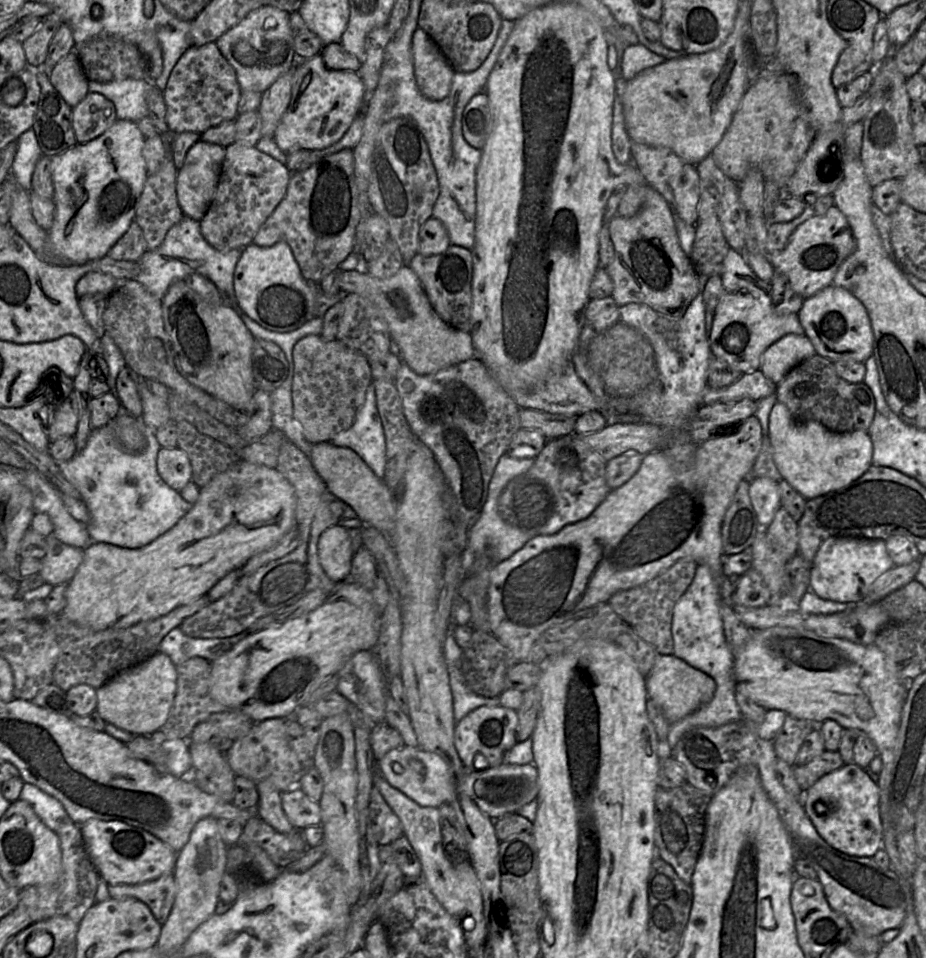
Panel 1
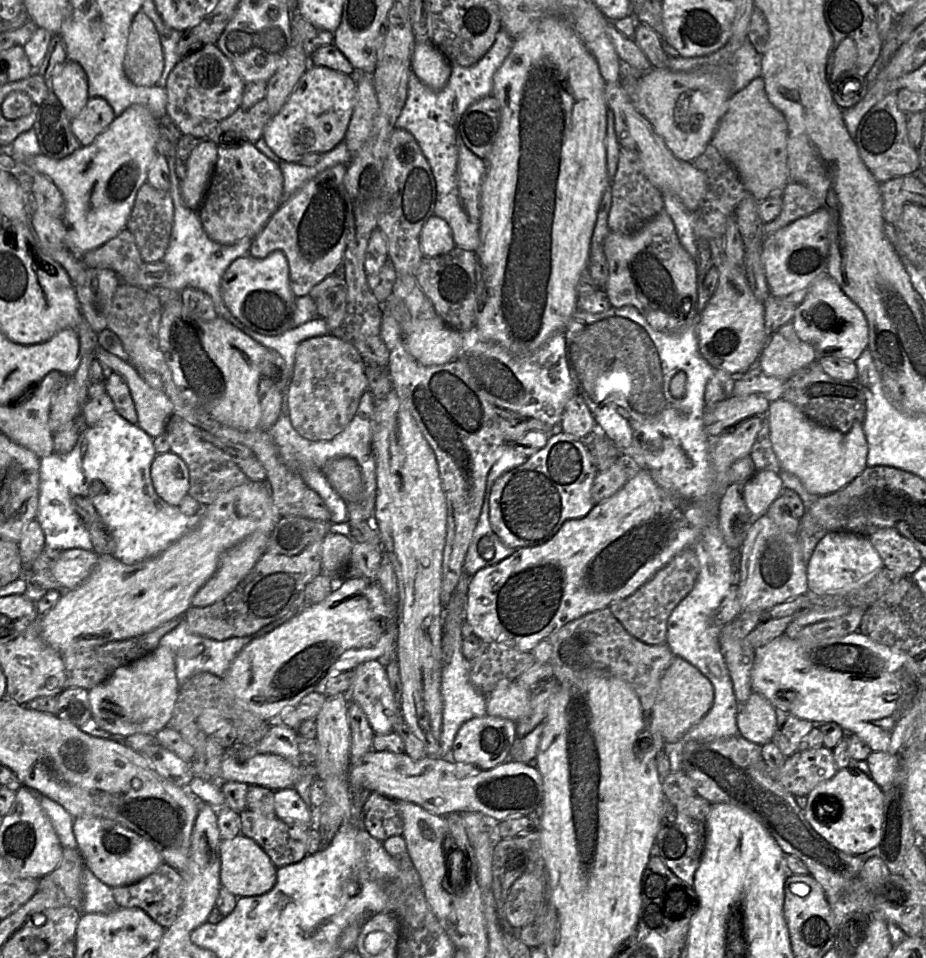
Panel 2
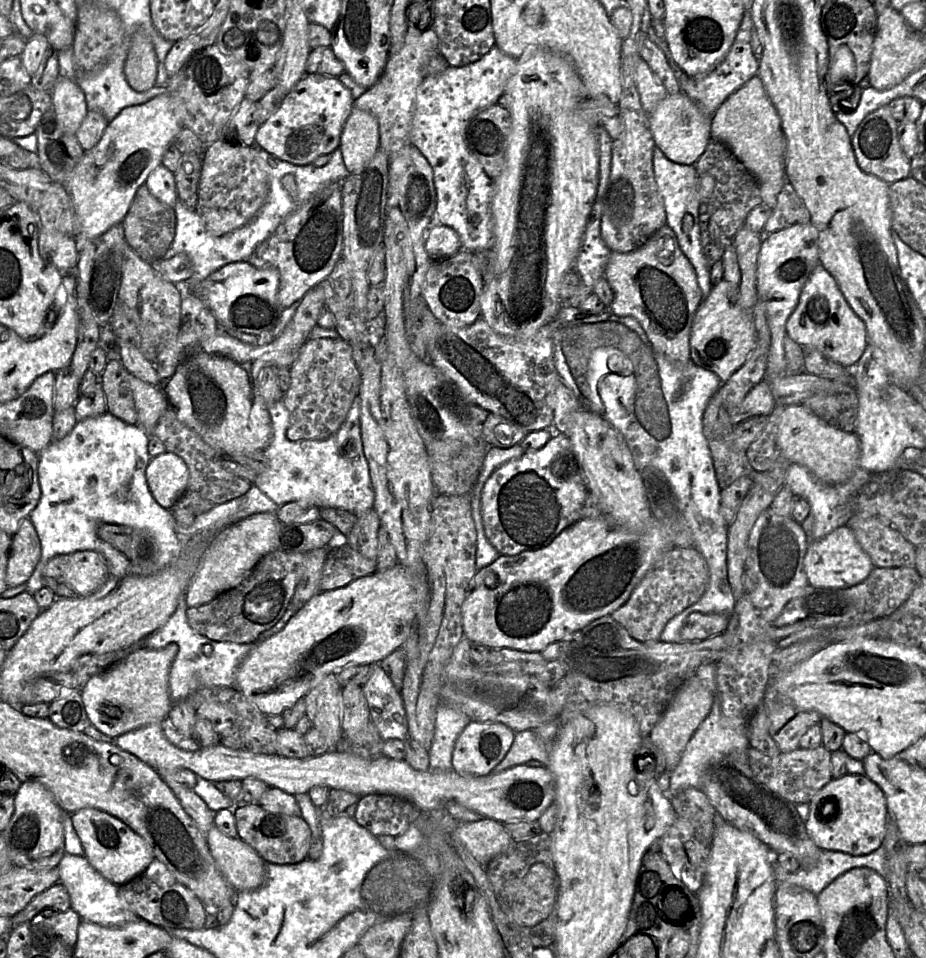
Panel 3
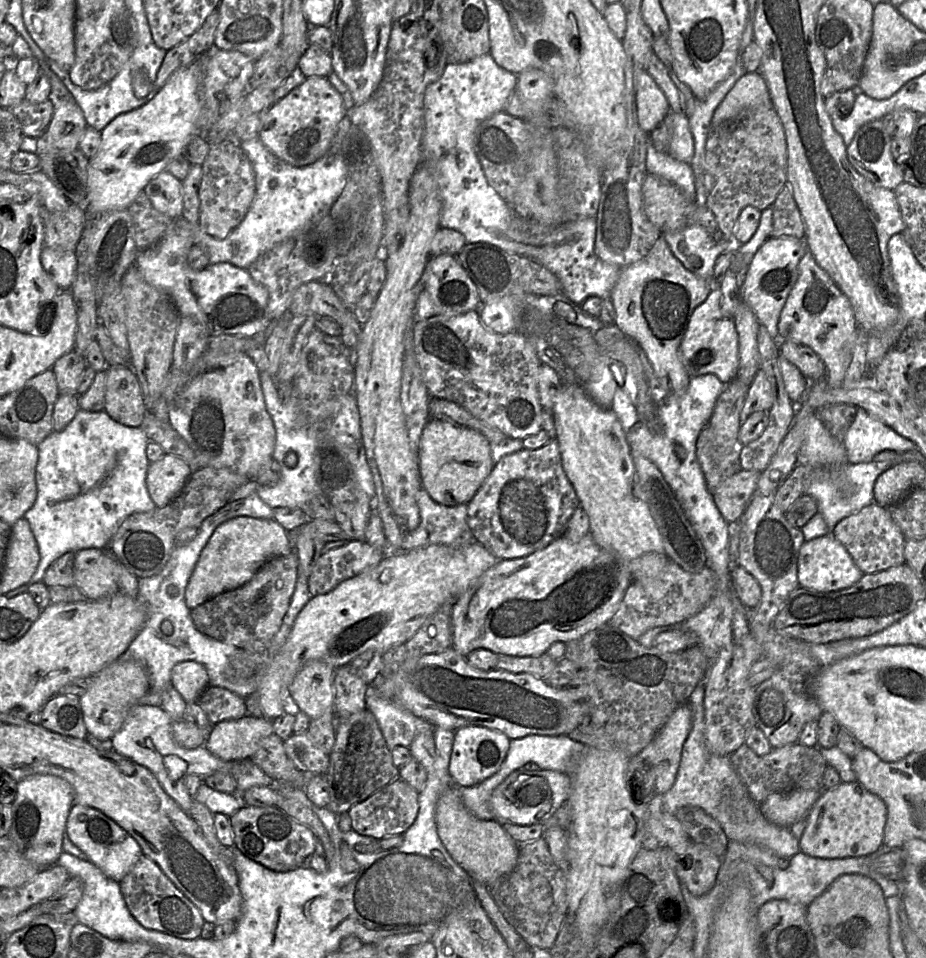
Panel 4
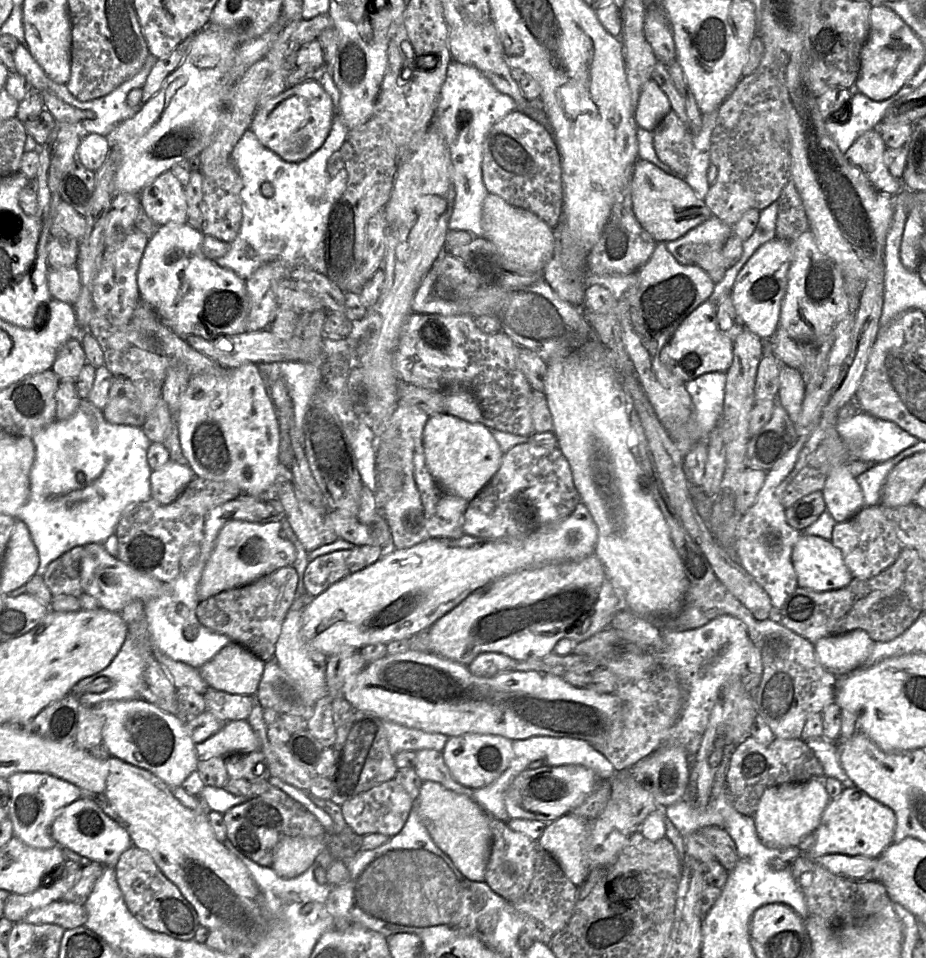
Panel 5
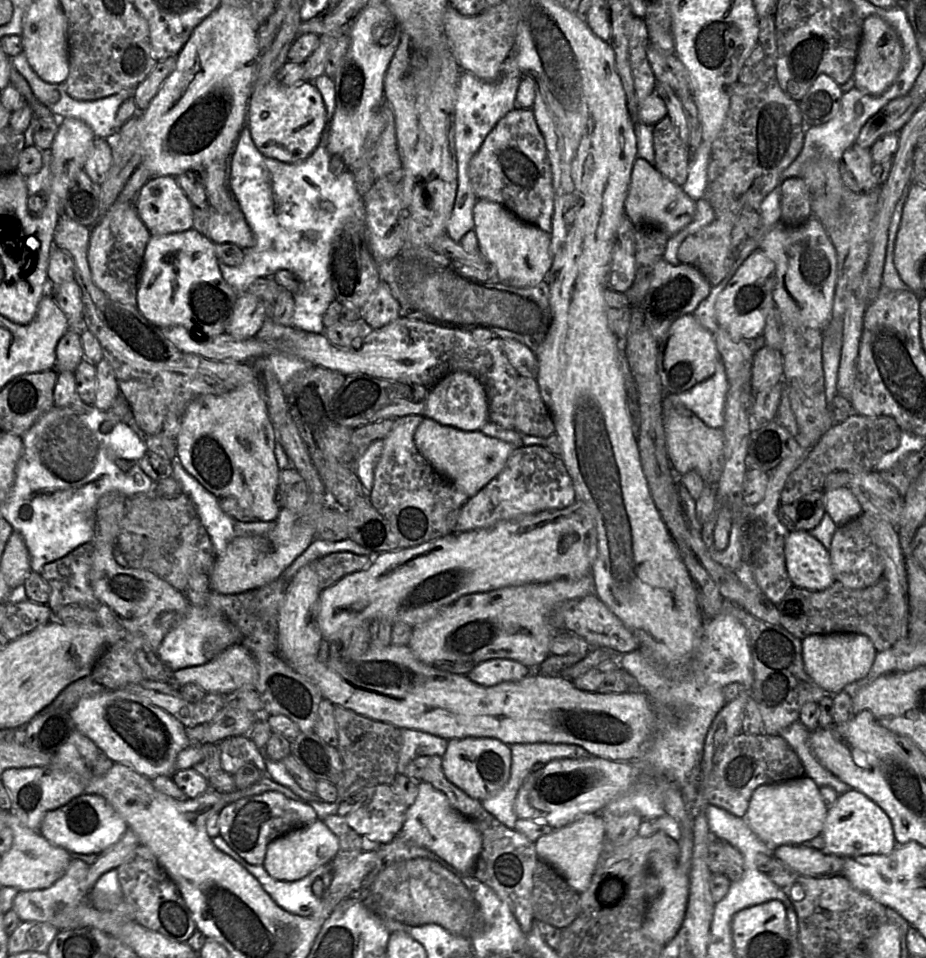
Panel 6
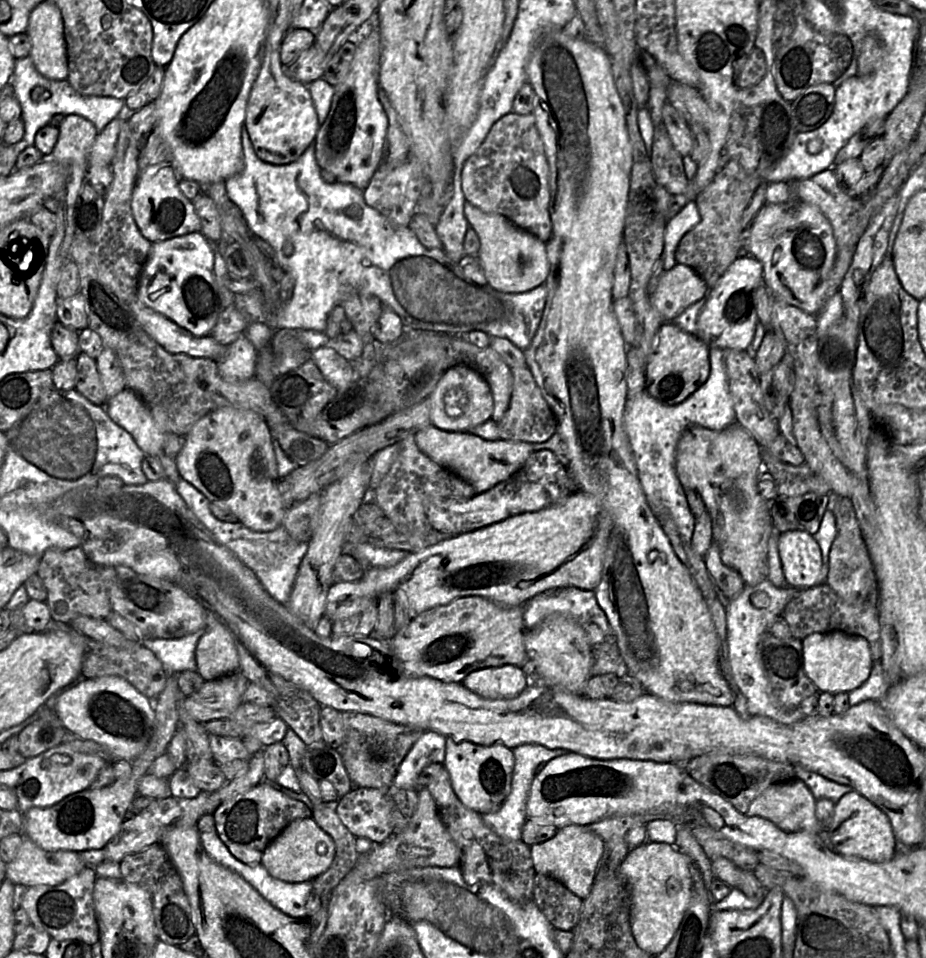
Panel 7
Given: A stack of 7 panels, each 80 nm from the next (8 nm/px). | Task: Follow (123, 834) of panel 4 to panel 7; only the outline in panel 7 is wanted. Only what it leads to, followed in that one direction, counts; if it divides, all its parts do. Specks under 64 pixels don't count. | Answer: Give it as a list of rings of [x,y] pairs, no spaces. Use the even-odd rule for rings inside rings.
[[[131,778],[118,779],[101,789],[73,793],[51,807],[29,809],[22,817],[22,834],[47,851],[103,849],[120,831],[137,795],[136,781]]]

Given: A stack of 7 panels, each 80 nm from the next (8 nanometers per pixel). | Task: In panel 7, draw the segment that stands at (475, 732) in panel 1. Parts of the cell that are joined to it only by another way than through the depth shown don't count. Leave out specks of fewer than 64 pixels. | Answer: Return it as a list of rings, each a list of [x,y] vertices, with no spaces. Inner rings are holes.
[[[446,737],[445,767],[452,788],[459,800],[469,809],[486,815],[497,811],[507,798],[512,782],[514,755],[503,745],[482,745],[468,741],[455,741]]]

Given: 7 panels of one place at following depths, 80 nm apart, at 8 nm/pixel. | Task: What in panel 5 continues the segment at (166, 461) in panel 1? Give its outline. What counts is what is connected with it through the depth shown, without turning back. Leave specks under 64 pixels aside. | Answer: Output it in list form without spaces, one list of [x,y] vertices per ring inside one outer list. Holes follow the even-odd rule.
[[[168,460],[162,467],[151,470],[151,497],[163,505],[172,503],[194,477],[187,463]]]

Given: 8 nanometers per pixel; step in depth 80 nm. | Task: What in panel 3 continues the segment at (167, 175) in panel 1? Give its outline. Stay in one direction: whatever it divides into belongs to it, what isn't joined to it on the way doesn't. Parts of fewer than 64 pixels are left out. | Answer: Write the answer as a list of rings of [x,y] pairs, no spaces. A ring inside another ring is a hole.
[[[145,184],[137,190],[122,225],[128,245],[145,262],[154,264],[169,255],[176,229],[174,208],[157,200]]]

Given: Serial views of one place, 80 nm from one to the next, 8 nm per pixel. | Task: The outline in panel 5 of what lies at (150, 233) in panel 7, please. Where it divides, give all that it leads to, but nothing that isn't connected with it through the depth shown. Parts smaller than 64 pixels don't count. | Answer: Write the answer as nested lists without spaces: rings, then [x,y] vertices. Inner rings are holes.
[[[170,171],[148,183],[139,196],[144,212],[160,227],[168,223],[187,222],[184,188]]]

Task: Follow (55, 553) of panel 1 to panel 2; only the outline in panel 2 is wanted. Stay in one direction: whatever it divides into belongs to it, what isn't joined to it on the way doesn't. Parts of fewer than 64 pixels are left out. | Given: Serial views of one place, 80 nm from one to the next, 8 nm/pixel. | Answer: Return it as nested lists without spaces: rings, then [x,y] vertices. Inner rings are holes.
[[[72,548],[62,550],[52,575],[62,588],[74,589],[92,572],[99,555],[94,550]]]

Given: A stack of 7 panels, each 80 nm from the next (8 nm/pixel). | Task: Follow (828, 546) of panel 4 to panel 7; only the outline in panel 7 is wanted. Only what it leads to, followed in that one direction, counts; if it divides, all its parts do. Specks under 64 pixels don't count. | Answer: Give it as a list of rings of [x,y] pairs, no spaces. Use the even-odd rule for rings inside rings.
[[[805,531],[782,532],[778,549],[788,585],[808,589],[823,583],[822,553],[813,535]]]

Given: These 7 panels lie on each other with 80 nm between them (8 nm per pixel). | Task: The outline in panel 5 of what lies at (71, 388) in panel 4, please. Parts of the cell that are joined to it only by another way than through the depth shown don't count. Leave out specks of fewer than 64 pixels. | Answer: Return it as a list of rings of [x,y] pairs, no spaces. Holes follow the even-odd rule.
[[[77,334],[60,346],[51,369],[60,380],[75,381],[86,363],[85,352]]]

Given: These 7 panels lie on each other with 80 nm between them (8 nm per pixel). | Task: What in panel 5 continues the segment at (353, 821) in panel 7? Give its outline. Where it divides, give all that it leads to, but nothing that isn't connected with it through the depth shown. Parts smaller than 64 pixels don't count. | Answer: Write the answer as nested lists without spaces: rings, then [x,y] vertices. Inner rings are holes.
[[[394,779],[379,784],[342,804],[341,811],[346,824],[358,835],[381,834],[390,838],[404,827],[414,808],[414,800]]]

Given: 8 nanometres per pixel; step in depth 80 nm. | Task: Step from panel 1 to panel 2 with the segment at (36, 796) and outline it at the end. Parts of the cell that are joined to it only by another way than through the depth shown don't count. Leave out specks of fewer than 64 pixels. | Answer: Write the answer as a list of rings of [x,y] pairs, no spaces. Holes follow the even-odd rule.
[[[37,793],[40,804],[50,819],[63,848],[77,849],[78,844],[73,831],[73,816],[59,803]]]

